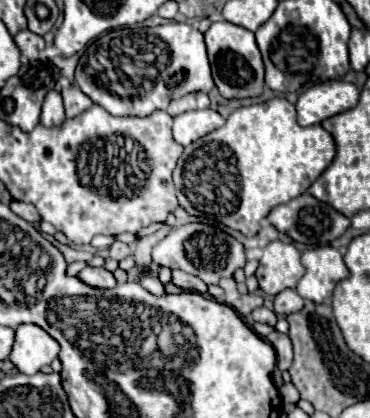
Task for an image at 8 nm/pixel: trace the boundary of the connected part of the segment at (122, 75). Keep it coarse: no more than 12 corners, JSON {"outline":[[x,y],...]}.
{"outline":[[190,24],[116,28],[76,66],[112,116],[148,116],[210,92]]}

